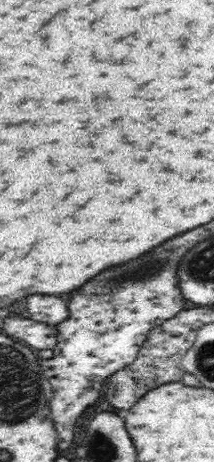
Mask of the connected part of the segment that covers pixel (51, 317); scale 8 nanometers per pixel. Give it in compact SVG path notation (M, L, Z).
M35 294L27 298L27 308L33 320L55 327L69 318L67 302L57 298L57 296L41 296Z

